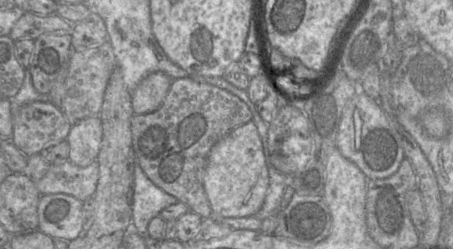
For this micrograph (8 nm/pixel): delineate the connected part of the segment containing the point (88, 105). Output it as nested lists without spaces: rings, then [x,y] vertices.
[[[109,41],[72,52],[67,68],[65,94],[59,108],[71,125],[88,117],[99,116],[107,84],[116,66],[116,57]]]

